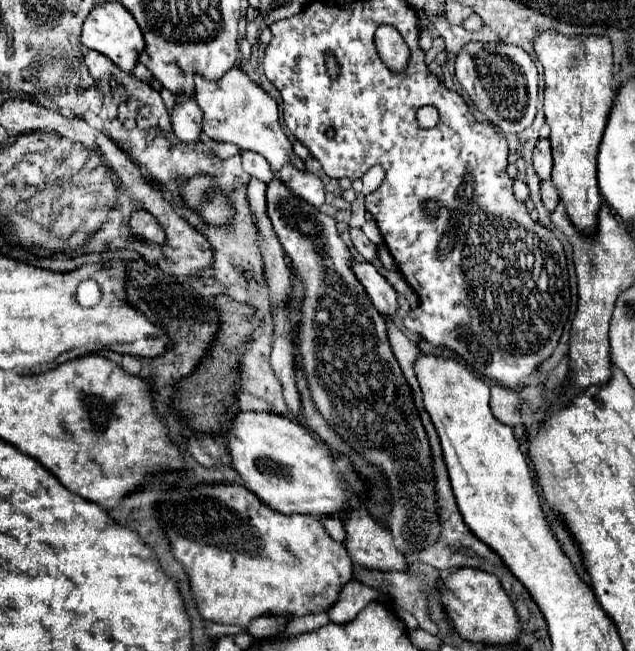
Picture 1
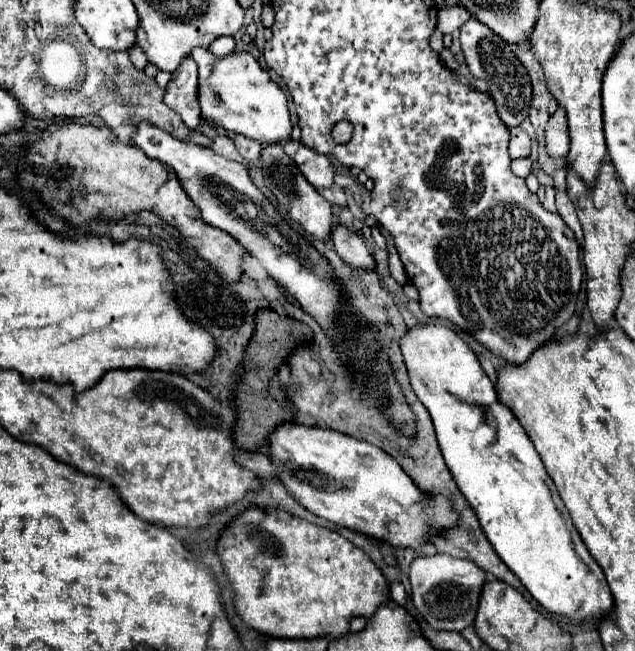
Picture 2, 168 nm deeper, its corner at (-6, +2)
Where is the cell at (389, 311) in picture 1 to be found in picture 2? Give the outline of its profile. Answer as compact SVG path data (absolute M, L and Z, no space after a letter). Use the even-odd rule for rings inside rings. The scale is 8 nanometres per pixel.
M337 223L333 225L329 239L335 251L341 255L341 259L347 259L347 263L355 263L355 267L369 267L369 269L375 267L375 259L367 251L367 245L357 231L351 231L345 225Z

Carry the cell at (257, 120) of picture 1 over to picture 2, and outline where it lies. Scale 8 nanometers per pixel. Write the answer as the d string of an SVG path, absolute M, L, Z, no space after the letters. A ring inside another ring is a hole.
M195 47L191 55L199 67L197 99L205 121L221 125L227 133L241 133L259 143L281 143L291 139L287 95L271 81L269 73L251 53L233 51L225 57L215 57L209 49Z

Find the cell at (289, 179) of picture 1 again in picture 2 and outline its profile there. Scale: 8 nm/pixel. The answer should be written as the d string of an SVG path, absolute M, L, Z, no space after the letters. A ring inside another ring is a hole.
M285 141L283 143L285 153L299 165L301 173L305 175L305 179L315 187L315 189L323 189L323 187L331 187L333 185L333 175L335 175L335 167L331 165L329 157L299 143L299 141Z

